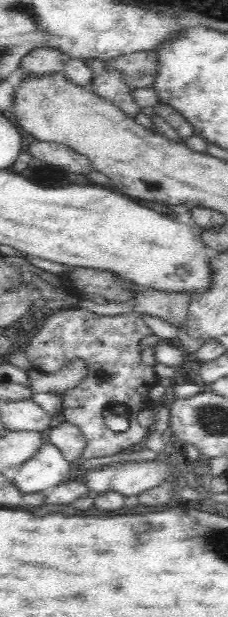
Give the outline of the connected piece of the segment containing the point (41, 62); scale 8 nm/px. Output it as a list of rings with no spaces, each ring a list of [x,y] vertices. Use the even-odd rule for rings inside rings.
[[[40,48],[32,50],[21,61],[16,82],[22,83],[27,77],[44,77],[63,72],[70,56],[59,50]]]

